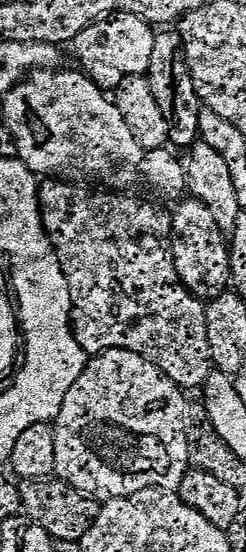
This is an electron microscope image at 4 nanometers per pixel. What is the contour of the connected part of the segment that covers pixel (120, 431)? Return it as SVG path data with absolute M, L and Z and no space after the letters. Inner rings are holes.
M103 352L90 357L84 372L79 376L79 380L73 385L71 392L67 392L67 396L63 400L63 408L59 412L57 419L55 419L57 432L55 438L56 477L60 478L62 482L72 482L76 490L95 492L96 497L101 500L130 498L138 494L138 492L150 489L151 484L157 484L153 482L162 482L165 485L162 487L168 488L170 491L180 491L183 480L191 469L191 438L189 442L189 434L185 431L185 417L189 414L189 402L185 398L188 398L186 391L176 386L158 366L151 364L143 356L139 356L135 352ZM125 474L137 474L137 479L134 480L133 486L124 486L121 483L125 478Z

